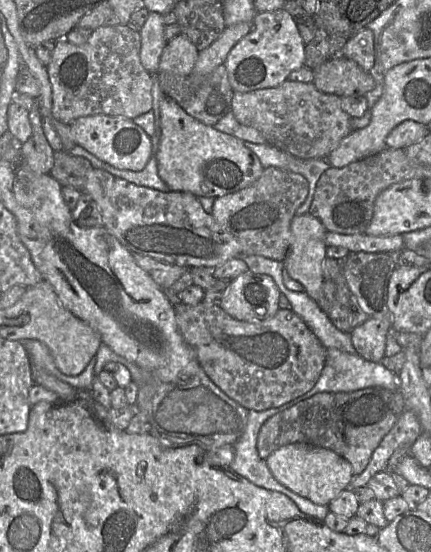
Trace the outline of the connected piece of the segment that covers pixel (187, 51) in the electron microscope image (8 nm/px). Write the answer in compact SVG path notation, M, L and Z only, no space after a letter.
M178 34L169 42L160 57L158 71L180 76L191 75L198 57L198 49L184 34Z

